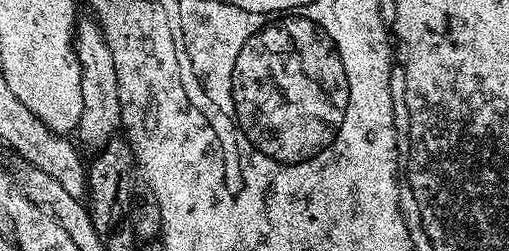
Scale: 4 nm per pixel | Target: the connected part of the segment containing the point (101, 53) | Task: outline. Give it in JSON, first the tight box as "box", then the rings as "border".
{"box":[75,18,121,149],"border":[[[80,18],[75,25],[75,56],[81,69],[81,121],[77,128],[78,142],[84,148],[92,147],[98,149],[104,147],[111,139],[116,138],[117,132],[121,127],[121,97],[117,93],[117,69],[113,65],[113,53],[109,53],[109,45],[105,41],[103,31],[94,18]]]}

